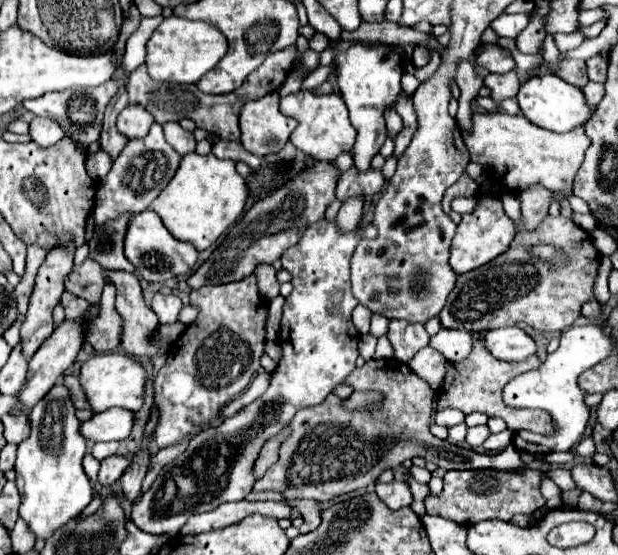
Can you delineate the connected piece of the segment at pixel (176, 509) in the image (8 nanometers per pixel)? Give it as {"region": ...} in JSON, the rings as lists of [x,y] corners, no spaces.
{"region":[[[323,218],[321,222],[317,222],[305,230],[305,234],[297,242],[297,246],[283,252],[281,264],[293,276],[291,278],[293,292],[285,298],[285,304],[283,304],[279,342],[281,342],[281,348],[287,348],[287,352],[291,352],[291,354],[283,354],[277,368],[271,372],[269,388],[257,400],[253,400],[251,404],[241,408],[235,416],[225,418],[225,422],[221,426],[203,430],[197,436],[193,436],[187,450],[179,458],[175,458],[171,464],[163,466],[163,470],[159,472],[159,476],[151,484],[151,488],[133,504],[131,522],[139,530],[155,534],[155,536],[173,538],[173,536],[179,536],[183,524],[193,514],[209,512],[225,502],[243,500],[253,490],[253,484],[255,484],[253,466],[255,466],[255,460],[257,460],[265,440],[271,440],[277,434],[281,434],[291,424],[293,416],[299,410],[321,404],[335,390],[335,386],[339,386],[347,378],[347,374],[355,368],[355,360],[359,356],[359,350],[357,350],[359,332],[355,330],[355,326],[351,322],[351,312],[359,302],[351,292],[349,260],[357,246],[357,240],[361,240],[361,236],[365,236],[365,234],[351,232],[351,234],[341,236],[337,232],[335,224],[331,224]]]}

